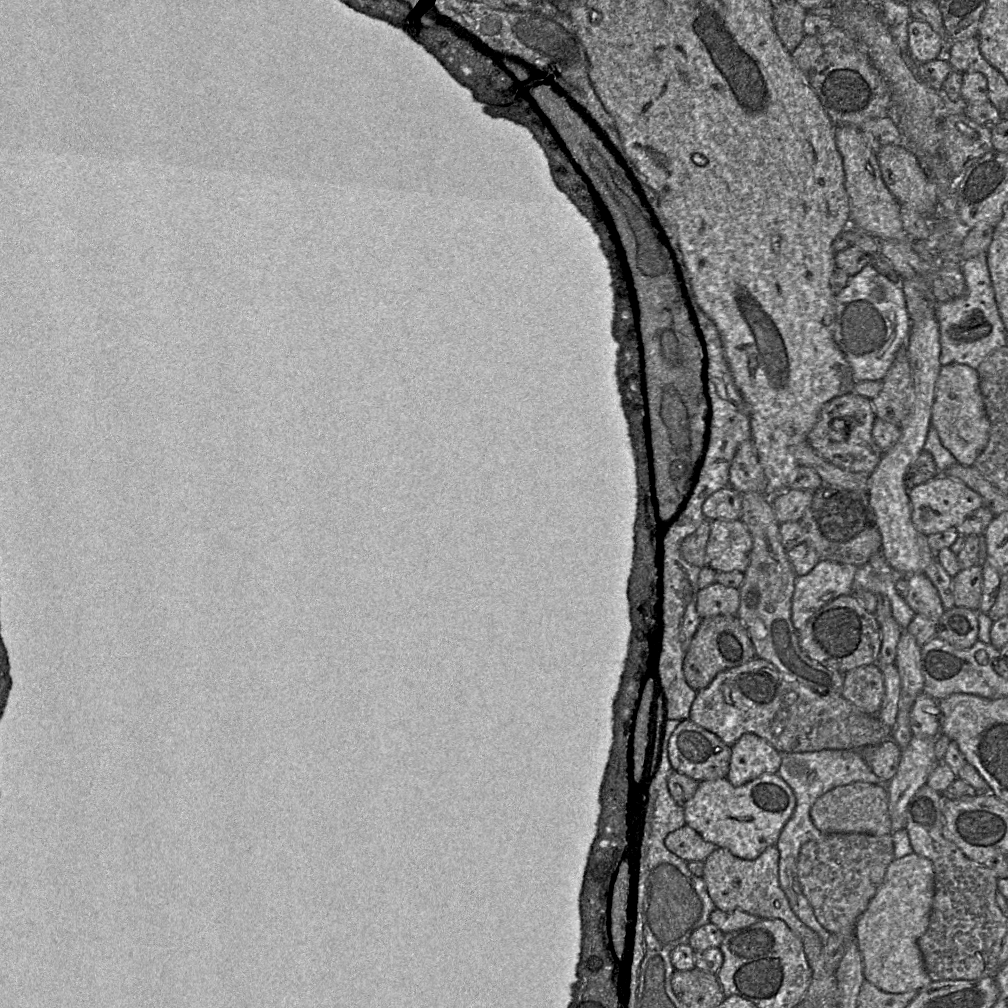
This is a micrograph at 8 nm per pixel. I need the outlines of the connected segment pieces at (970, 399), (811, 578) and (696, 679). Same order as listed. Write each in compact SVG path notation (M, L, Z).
M949 364L941 367L935 384L931 425L936 429L941 444L954 456L958 464L973 466L985 449L990 436L990 421L976 369L965 364Z
M820 560L806 575L797 576L792 599L792 622L796 630L803 630L808 620L831 600L852 593L852 583L858 566Z
M717 615L702 619L686 653L683 673L694 690L706 688L715 676L730 668L741 666L756 657L747 628L737 615Z

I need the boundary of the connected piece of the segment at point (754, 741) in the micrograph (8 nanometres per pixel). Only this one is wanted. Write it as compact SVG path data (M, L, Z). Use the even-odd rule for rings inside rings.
M743 734L731 746L731 759L726 779L734 786L744 785L764 774L776 774L782 762L782 753L763 738Z

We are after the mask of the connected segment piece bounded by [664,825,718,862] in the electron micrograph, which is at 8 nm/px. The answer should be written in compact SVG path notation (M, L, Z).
M687 825L667 835L666 848L686 862L705 861L718 848L706 842L695 830Z

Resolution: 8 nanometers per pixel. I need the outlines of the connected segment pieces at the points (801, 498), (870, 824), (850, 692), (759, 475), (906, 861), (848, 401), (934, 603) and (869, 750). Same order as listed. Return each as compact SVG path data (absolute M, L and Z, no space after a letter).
M786 489L771 498L771 505L779 524L800 521L812 503L815 491Z
M853 782L838 786L821 796L811 807L814 826L825 835L862 833L874 836L892 834L889 794L885 785Z
M877 664L857 667L844 674L841 696L866 714L878 714L884 695L884 676Z
M751 440L743 442L730 466L729 486L740 493L768 493L768 480Z
M913 852L892 860L882 884L855 924L864 980L887 993L919 991L932 982L918 940L928 928L934 894L935 873L929 859Z
M847 393L831 399L821 408L807 441L816 453L836 467L870 475L884 454L873 440L875 420L872 400L856 393Z
M915 573L907 577L909 589L906 602L916 614L921 614L938 622L945 609L938 591L924 573Z
M894 740L867 746L858 751L873 773L884 782L895 777L899 768L902 749Z

